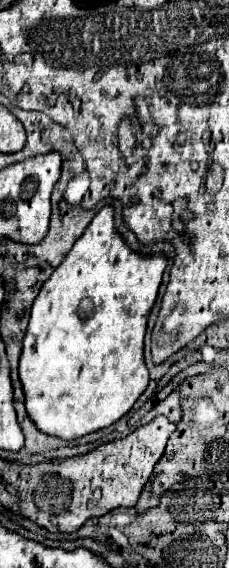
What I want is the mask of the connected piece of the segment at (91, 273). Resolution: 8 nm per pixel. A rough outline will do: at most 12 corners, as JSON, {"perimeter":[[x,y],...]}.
{"perimeter":[[94,216],[38,292],[18,372],[40,432],[114,424],[148,386],[164,256]]}

